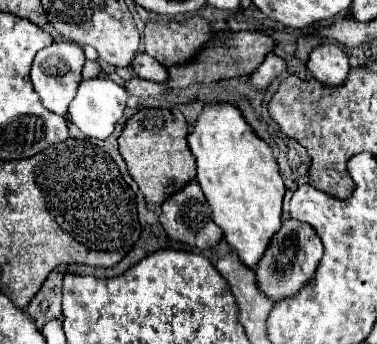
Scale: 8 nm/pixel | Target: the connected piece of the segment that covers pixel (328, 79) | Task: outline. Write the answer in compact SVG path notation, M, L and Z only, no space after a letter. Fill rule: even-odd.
M321 44L311 52L311 56L307 60L307 70L321 84L337 86L347 78L351 68L349 68L347 54L343 52L341 46Z

